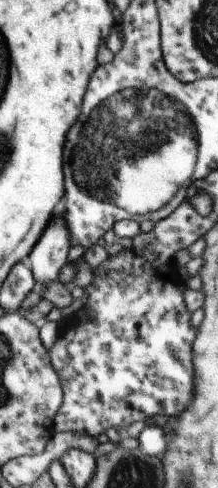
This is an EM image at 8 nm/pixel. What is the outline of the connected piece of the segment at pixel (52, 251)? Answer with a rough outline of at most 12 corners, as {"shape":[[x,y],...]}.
{"shape":[[63,212],[25,259],[39,290],[57,280],[73,245]]}

